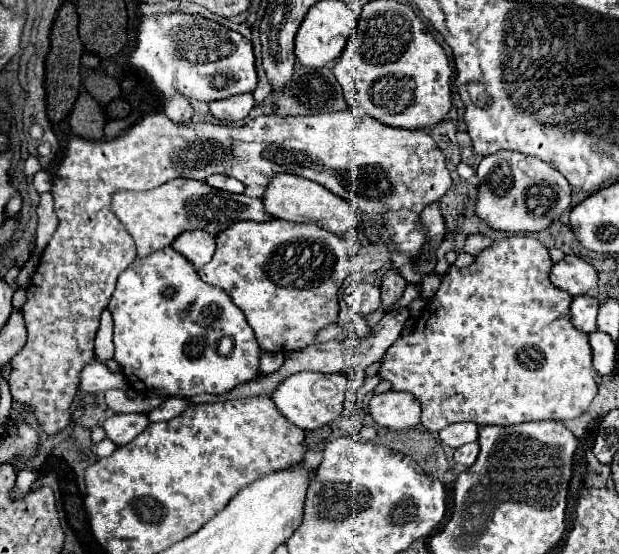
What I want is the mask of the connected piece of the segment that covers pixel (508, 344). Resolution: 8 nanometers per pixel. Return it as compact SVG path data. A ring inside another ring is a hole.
M511 236L511 238L495 240L495 244L485 248L485 252L481 252L473 264L469 264L465 268L449 266L449 270L445 272L445 276L441 280L437 294L423 308L421 318L415 324L415 330L411 334L399 336L397 342L391 348L387 348L377 374L381 376L381 380L391 382L391 390L409 392L421 402L421 408L423 408L421 424L429 432L437 434L455 422L475 422L479 426L487 426L487 424L511 426L511 424L533 422L533 420L563 422L563 420L581 416L589 408L589 404L593 402L593 398L597 394L597 370L593 368L593 362L591 362L589 336L585 332L577 332L573 328L573 324L569 322L569 304L573 302L573 296L565 296L565 292L561 292L561 288L553 288L553 284L549 284L551 266L553 266L553 262L549 258L549 250L531 236Z

